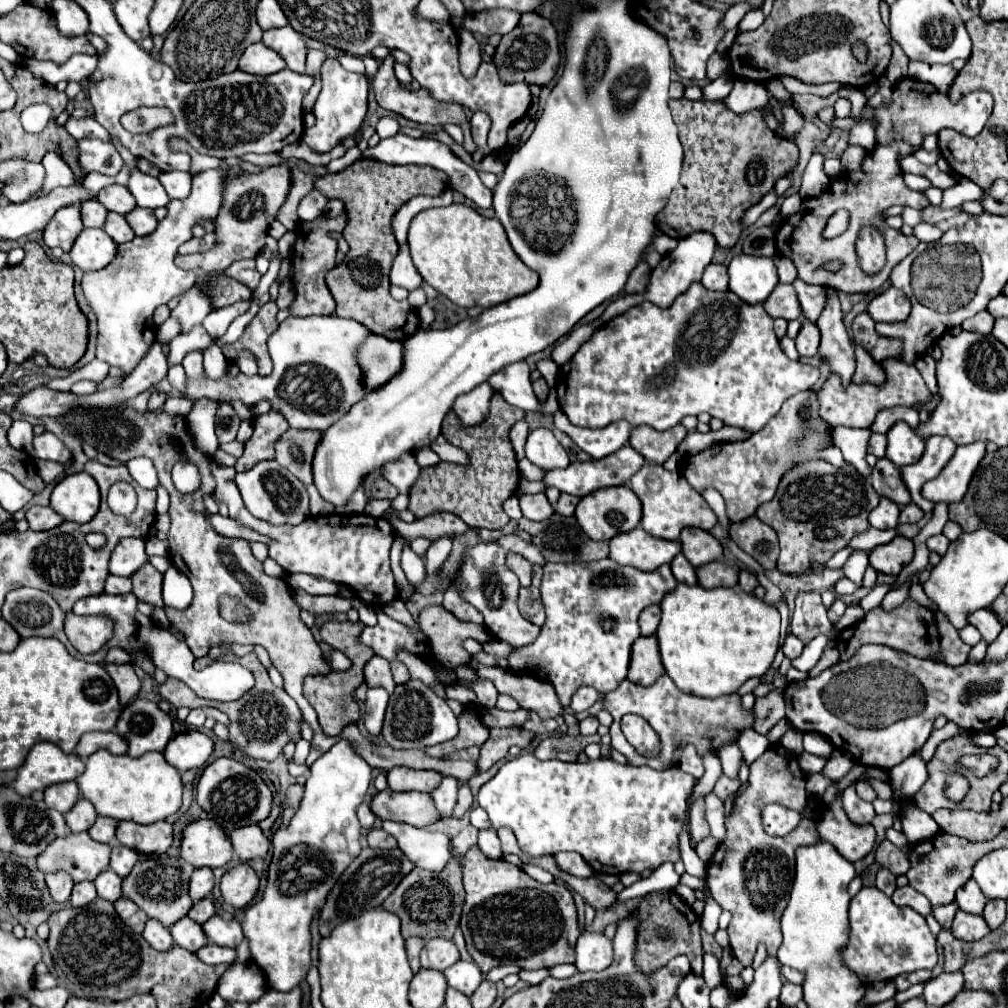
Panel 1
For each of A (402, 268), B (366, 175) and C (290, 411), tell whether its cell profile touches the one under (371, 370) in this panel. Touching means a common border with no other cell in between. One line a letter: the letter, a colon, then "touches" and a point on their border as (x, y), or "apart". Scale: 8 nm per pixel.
A: apart
B: touches (386, 335)
C: touches (359, 364)

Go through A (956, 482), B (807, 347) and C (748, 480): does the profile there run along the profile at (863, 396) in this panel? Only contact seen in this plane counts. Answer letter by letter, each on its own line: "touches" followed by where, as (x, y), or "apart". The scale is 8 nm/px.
A: apart
B: apart
C: touches (820, 415)

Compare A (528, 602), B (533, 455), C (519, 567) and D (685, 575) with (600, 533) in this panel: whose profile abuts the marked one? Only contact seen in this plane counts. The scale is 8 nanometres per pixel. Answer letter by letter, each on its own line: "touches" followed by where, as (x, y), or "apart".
A: apart
B: apart
C: apart
D: apart

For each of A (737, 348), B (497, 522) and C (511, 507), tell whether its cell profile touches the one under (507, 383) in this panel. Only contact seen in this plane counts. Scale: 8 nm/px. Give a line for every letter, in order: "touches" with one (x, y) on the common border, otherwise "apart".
A: touches (557, 397)
B: touches (509, 402)
C: apart

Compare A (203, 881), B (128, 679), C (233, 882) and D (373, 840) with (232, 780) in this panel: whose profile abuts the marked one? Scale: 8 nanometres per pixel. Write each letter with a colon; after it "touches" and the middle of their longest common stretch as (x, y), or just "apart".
A: apart
B: apart
C: apart
D: apart

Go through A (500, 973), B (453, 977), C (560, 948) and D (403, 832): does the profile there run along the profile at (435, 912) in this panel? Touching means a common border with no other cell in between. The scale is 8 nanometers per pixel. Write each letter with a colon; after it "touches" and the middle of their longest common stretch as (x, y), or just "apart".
A: apart
B: apart
C: touches (463, 894)
D: touches (439, 870)

